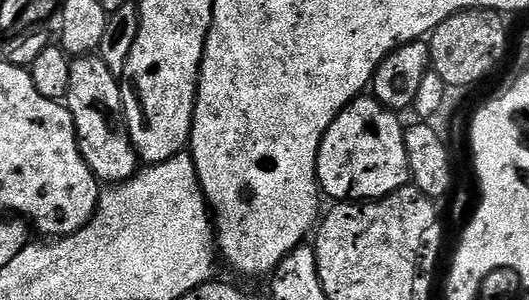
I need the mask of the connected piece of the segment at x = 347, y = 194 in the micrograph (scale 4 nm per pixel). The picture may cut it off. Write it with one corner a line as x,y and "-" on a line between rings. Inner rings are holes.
354,99
331,121
331,129
321,139
317,158
320,190
333,201
384,199
400,187
410,186
405,127
398,116
378,99

